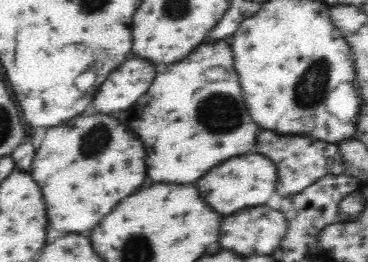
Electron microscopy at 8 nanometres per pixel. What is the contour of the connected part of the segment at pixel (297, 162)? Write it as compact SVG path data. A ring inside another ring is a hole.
M262 132L258 136L256 152L274 160L278 168L278 192L280 196L293 196L304 188L312 186L326 175L342 175L346 170L340 148L326 141L312 139L302 135L278 136L274 132Z

